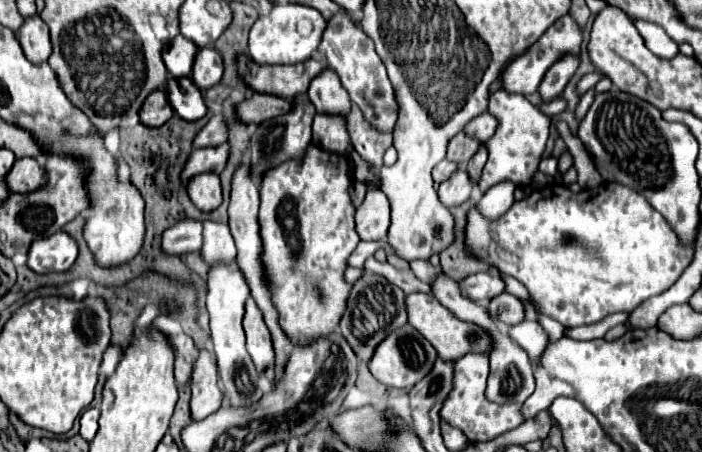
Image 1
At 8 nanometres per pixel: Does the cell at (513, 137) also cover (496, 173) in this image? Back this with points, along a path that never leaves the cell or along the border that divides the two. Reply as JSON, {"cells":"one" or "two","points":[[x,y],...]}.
{"cells":"one","points":[[501,154]]}

